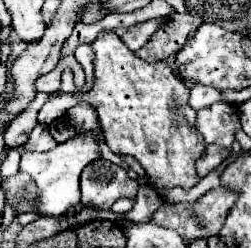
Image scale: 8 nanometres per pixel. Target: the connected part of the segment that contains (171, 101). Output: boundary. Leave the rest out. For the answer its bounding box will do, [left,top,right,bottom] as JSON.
[83,32,205,196]

